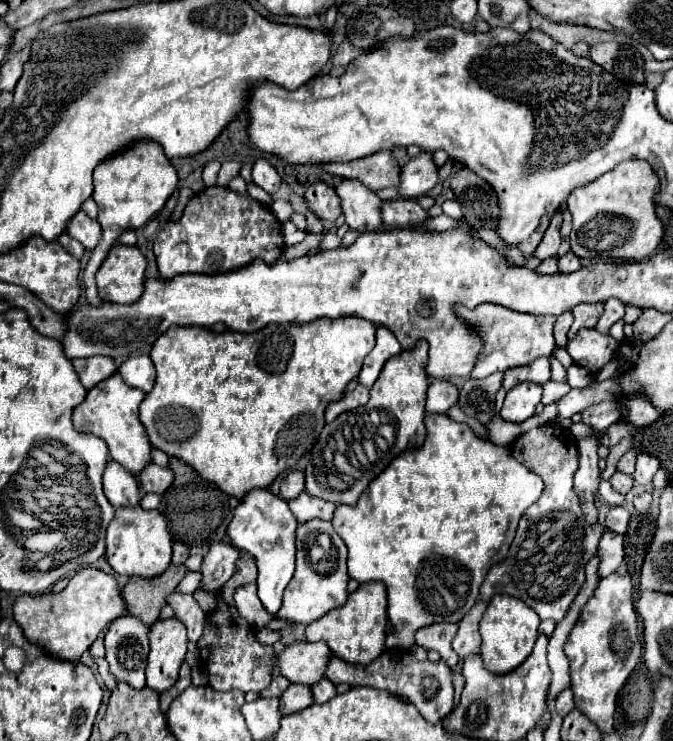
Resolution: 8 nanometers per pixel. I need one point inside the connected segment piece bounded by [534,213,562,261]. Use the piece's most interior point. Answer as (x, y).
(548, 247)

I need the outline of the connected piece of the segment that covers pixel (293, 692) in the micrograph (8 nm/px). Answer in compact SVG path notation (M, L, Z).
M290 685L280 697L280 713L290 715L290 713L306 709L312 703L314 699L312 699L312 691L308 685Z

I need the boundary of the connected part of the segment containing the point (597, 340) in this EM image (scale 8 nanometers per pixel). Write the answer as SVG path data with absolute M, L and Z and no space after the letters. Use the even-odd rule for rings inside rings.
M580 329L572 341L568 341L566 351L572 361L590 373L598 373L610 359L616 357L620 343L610 335L600 335L594 329Z

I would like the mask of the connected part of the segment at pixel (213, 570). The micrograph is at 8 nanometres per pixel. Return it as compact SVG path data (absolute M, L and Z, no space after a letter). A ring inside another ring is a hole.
M214 543L202 561L202 581L198 591L218 593L220 587L232 577L234 563L240 557L240 551L228 543Z

